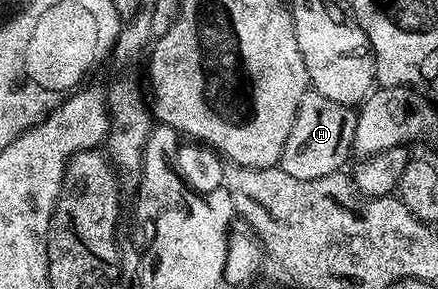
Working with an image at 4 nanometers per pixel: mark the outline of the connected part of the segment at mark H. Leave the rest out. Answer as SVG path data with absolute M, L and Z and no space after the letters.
M312 94L299 106L293 129L285 141L281 166L285 173L292 177L312 179L325 177L344 166L347 155L352 154L351 146L357 129L357 114L352 108L337 101Z

